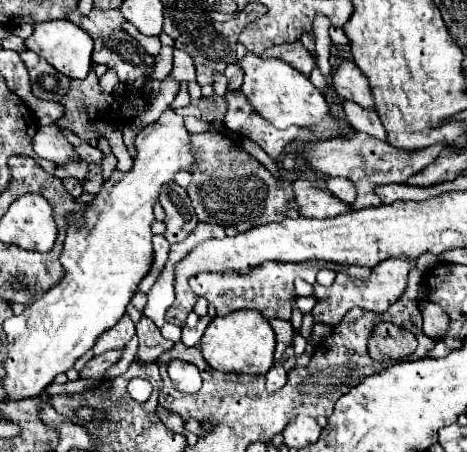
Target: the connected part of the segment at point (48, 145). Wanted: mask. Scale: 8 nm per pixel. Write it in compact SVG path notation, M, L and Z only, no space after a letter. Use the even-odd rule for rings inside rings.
M56 125L40 127L38 133L32 139L32 147L34 147L34 153L38 157L48 159L48 161L52 161L56 165L68 163L70 159L78 159L78 153L66 141L66 137L58 131Z

